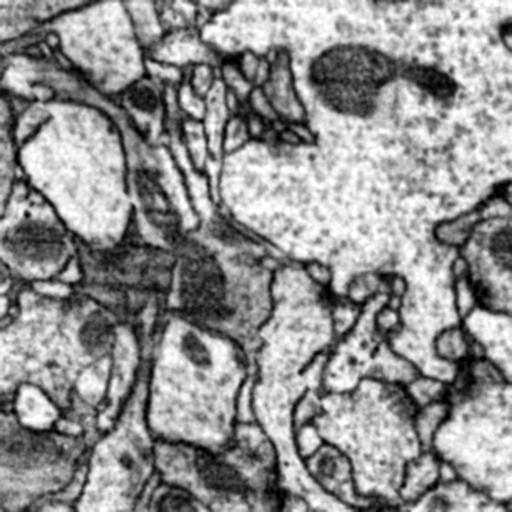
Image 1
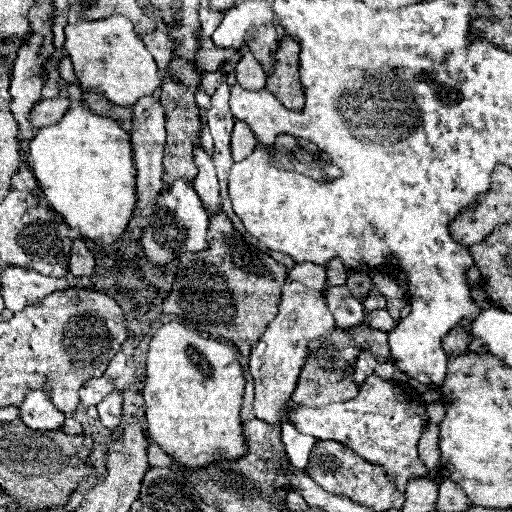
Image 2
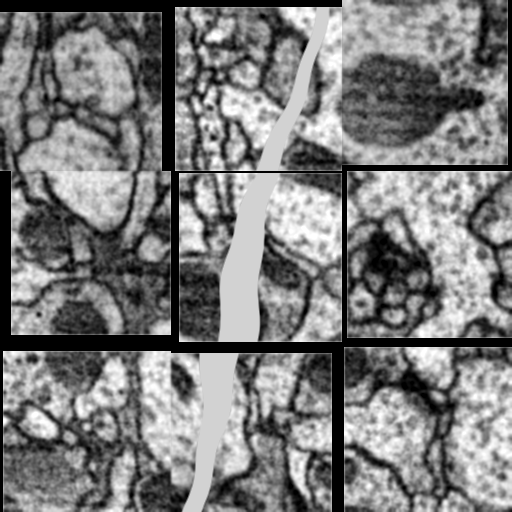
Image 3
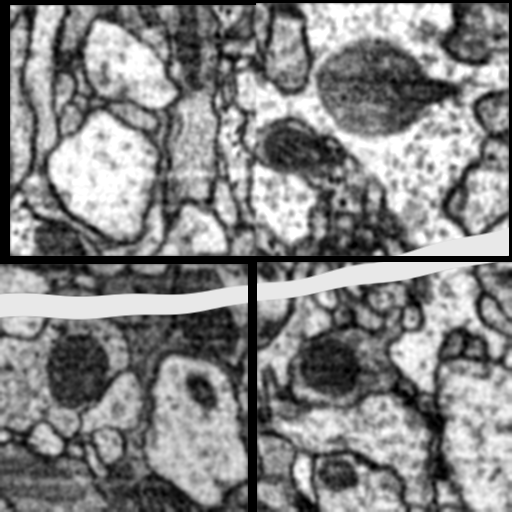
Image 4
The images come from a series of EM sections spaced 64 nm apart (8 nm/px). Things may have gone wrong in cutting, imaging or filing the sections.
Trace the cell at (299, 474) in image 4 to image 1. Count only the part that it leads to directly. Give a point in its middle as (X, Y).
(308, 442)

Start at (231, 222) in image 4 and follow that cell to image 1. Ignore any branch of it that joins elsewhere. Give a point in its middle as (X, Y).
(193, 131)

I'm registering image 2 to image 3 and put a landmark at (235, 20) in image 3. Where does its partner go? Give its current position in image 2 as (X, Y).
(243, 17)

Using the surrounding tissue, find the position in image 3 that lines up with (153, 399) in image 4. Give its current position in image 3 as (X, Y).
(148, 389)

